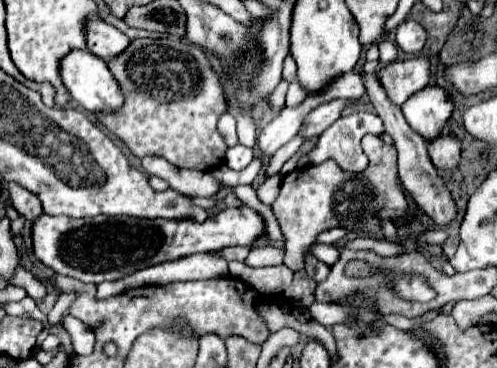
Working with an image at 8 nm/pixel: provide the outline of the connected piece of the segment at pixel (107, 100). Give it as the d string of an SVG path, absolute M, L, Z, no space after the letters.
M71 51L63 61L61 61L61 75L65 81L65 87L71 95L71 99L75 103L79 103L81 107L85 107L91 113L109 113L109 111L117 111L123 107L125 97L123 91L117 83L117 79L113 77L113 73L109 71L107 63L103 59L97 59L93 53L89 51Z

